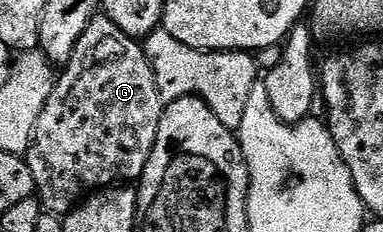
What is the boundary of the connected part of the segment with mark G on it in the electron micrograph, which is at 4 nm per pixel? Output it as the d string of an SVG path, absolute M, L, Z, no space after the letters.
M98 16L93 18L91 24L87 26L87 32L83 32L83 36L79 38L79 44L75 44L75 52L71 56L68 66L60 71L59 77L56 79L51 96L35 124L33 142L27 151L31 176L35 176L35 184L37 185L35 194L36 197L40 198L42 207L48 213L64 216L70 214L82 200L98 190L104 190L118 184L136 183L147 168L147 160L151 160L151 152L155 148L155 140L159 136L159 124L166 105L167 103L161 98L157 77L153 71L153 66L149 63L146 47L138 39L127 36L127 32L123 32L123 28L119 28L119 24L115 24L109 17Z

